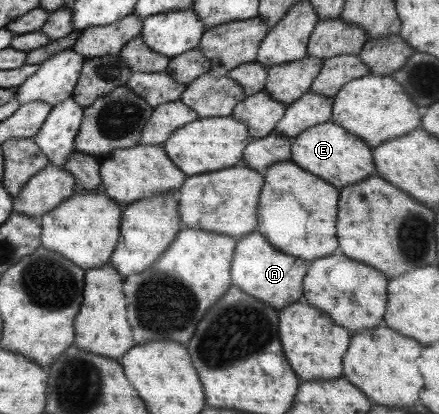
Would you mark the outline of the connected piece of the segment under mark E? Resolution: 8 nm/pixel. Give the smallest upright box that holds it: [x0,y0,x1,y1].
[290,121,373,186]

